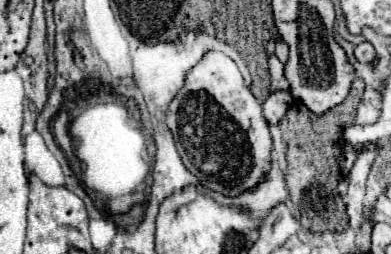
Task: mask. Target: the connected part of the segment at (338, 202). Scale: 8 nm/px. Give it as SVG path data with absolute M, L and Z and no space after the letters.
M354 79L352 91L336 109L316 117L314 113L310 113L310 109L304 103L294 103L286 113L286 125L292 125L290 131L298 131L298 137L294 135L294 141L288 149L286 183L302 227L310 229L312 233L344 231L348 227L346 205L338 193L338 183L342 179L338 165L338 157L342 155L340 137L342 137L342 129L354 123L356 107L362 99L362 93L364 93L364 81Z

